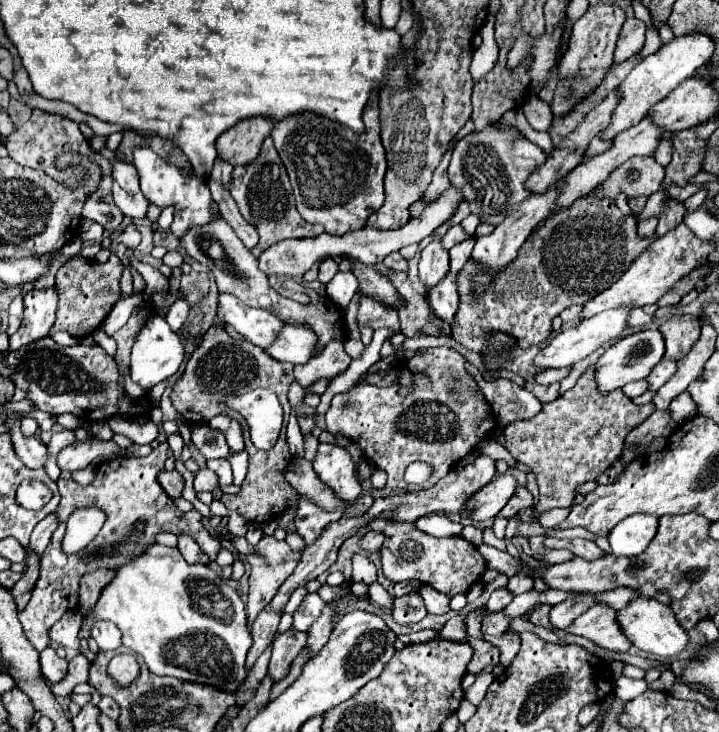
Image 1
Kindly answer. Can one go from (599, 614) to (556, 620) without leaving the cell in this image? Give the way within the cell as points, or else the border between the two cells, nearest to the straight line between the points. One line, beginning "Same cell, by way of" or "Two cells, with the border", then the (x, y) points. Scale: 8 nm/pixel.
Two cells, with the border (566, 629), (569, 626), (571, 626), (571, 624), (573, 624), (573, 622), (581, 614), (584, 614), (587, 610), (590, 610), (596, 603)

